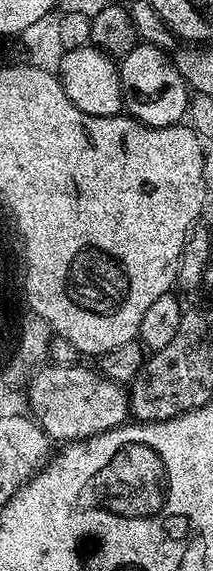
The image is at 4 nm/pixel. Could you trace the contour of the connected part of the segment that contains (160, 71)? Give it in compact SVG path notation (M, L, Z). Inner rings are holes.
M139 44L120 60L122 104L129 117L146 126L177 126L186 118L191 91L173 57L163 47Z

